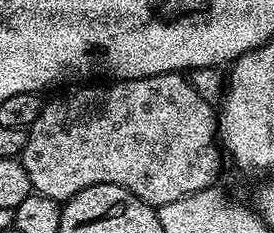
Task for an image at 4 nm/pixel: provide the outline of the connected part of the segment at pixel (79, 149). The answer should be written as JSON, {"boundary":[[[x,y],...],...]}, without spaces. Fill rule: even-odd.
{"boundary":[[[168,72],[158,76],[148,76],[138,80],[119,80],[116,82],[101,82],[96,86],[77,86],[66,96],[57,96],[53,101],[46,103],[41,109],[39,118],[29,127],[27,146],[21,151],[20,161],[27,170],[27,178],[31,178],[34,193],[38,196],[46,196],[58,202],[70,200],[79,190],[87,186],[99,186],[100,184],[114,184],[131,190],[143,202],[154,206],[160,206],[171,202],[177,202],[181,198],[202,191],[218,183],[217,175],[221,172],[221,156],[223,148],[219,143],[219,112],[212,104],[201,98],[194,90],[190,77],[180,72]]]}

